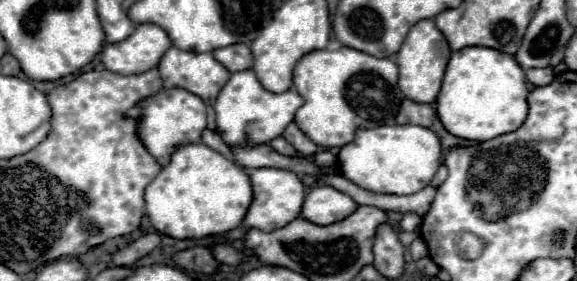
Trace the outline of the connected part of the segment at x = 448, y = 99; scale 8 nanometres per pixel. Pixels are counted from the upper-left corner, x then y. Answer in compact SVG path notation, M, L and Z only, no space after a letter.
M472 46L450 56L436 108L440 122L450 134L466 140L486 142L500 134L514 132L524 124L528 116L526 96L526 74L514 56L484 46Z

